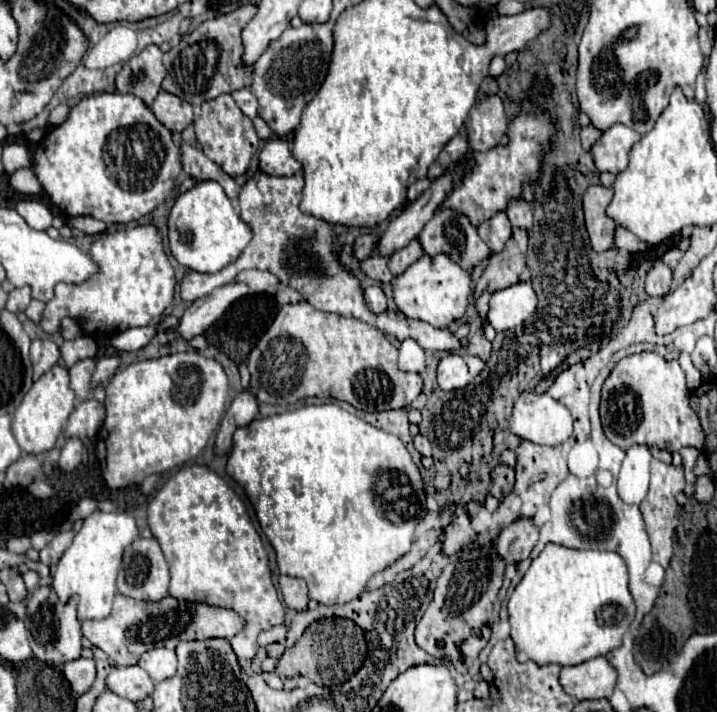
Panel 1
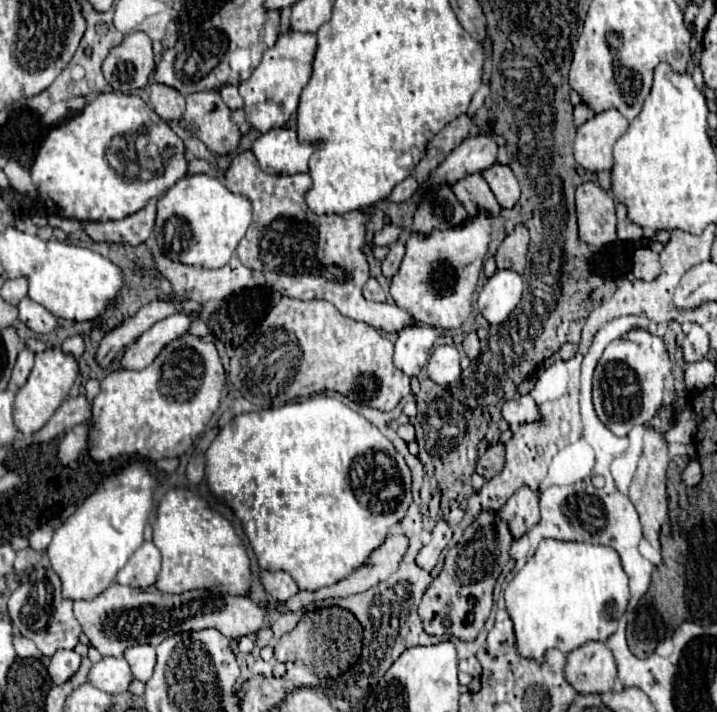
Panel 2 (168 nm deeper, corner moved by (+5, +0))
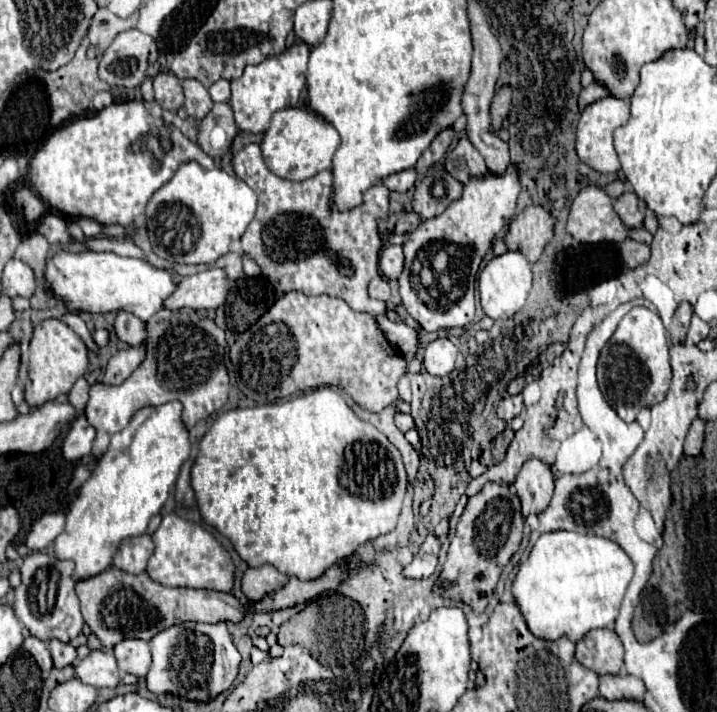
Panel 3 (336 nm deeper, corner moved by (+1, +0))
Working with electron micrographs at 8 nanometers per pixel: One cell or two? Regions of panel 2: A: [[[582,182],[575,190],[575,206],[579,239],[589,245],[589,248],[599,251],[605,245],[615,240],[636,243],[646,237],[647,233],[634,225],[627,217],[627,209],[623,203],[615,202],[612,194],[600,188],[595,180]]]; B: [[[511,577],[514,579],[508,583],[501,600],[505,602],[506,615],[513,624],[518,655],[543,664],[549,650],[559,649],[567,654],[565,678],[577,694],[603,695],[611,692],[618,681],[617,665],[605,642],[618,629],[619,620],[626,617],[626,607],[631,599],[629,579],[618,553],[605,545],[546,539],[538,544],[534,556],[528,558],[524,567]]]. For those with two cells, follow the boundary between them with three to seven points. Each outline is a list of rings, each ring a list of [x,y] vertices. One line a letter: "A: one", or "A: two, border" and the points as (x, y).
A: two, border (615, 202), (614, 212), (616, 215), (617, 239)
B: two, border (604, 643), (599, 640), (590, 640), (567, 654)

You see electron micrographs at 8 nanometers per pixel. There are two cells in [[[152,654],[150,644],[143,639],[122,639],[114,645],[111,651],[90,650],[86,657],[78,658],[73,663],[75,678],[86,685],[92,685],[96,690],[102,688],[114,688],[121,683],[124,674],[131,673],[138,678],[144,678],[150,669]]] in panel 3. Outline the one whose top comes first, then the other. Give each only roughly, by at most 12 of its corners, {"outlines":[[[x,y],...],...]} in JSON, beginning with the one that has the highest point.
{"outlines":[[[122,639],[110,652],[124,674],[147,675],[149,642]],[[90,650],[73,666],[75,678],[96,690],[124,675],[110,651]]]}

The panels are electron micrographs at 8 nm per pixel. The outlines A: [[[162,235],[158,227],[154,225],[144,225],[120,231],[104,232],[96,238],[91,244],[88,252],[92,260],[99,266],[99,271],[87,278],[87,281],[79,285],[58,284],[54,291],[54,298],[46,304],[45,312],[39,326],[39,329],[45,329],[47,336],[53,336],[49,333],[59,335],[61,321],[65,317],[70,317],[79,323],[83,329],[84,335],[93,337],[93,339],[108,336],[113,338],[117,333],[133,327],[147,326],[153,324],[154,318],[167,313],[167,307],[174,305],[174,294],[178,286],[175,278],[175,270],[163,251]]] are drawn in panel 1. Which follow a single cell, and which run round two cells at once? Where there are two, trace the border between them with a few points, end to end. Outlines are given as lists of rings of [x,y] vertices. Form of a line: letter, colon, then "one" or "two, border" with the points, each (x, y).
A: one

